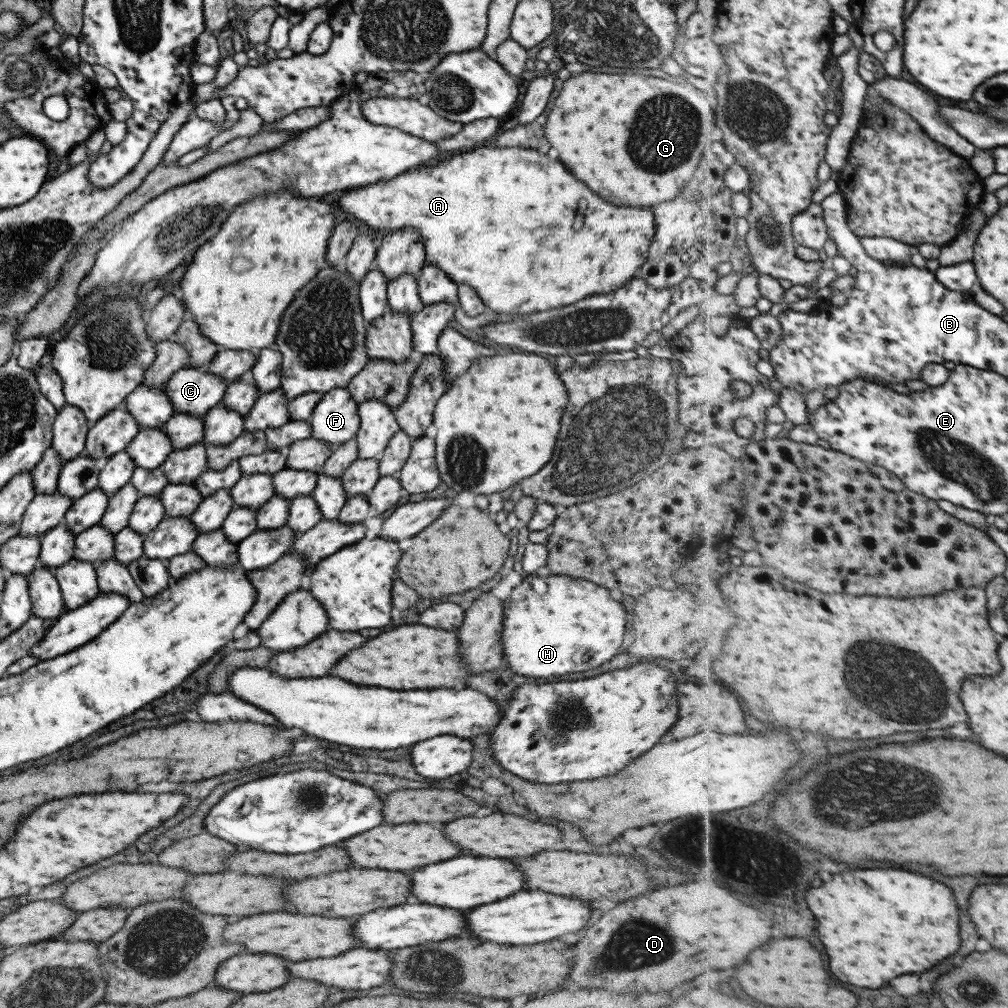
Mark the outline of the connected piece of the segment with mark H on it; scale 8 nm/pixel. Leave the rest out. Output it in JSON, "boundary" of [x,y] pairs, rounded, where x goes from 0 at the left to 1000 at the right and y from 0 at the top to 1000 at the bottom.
{"boundary":[[[525,569],[499,595],[497,649],[509,669],[525,673],[553,673],[568,667],[580,667],[606,655],[612,647],[620,627],[620,611],[623,609],[616,597],[608,595],[601,583],[582,577],[582,574],[566,573],[566,570]]]}

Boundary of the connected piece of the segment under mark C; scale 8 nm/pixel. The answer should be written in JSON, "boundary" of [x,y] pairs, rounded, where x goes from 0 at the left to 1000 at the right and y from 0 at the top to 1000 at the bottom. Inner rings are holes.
{"boundary":[[[184,363],[170,371],[162,389],[174,410],[200,416],[205,407],[219,401],[224,382],[209,369]]]}

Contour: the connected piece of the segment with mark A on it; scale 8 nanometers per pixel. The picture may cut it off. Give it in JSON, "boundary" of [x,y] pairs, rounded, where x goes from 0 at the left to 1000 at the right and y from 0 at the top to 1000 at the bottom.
{"boundary":[[[487,142],[475,144],[463,153],[447,155],[445,159],[436,159],[430,165],[418,163],[416,167],[394,173],[388,179],[376,179],[376,181],[370,181],[368,185],[344,188],[334,198],[334,208],[342,210],[344,216],[350,216],[360,227],[370,230],[388,232],[388,230],[398,228],[398,226],[410,226],[418,234],[423,262],[436,266],[435,268],[440,271],[445,279],[448,279],[451,283],[462,283],[471,288],[473,294],[483,306],[493,311],[505,313],[539,310],[540,308],[564,304],[578,297],[578,294],[600,292],[615,286],[620,280],[630,275],[630,268],[640,258],[643,251],[642,244],[646,242],[646,236],[648,236],[648,214],[642,208],[638,208],[638,206],[612,206],[612,204],[606,204],[598,198],[594,198],[586,188],[582,188],[582,185],[578,185],[574,179],[570,179],[553,159],[545,159],[541,153],[535,153],[533,149],[521,149],[521,147],[514,146],[494,147]]]}

